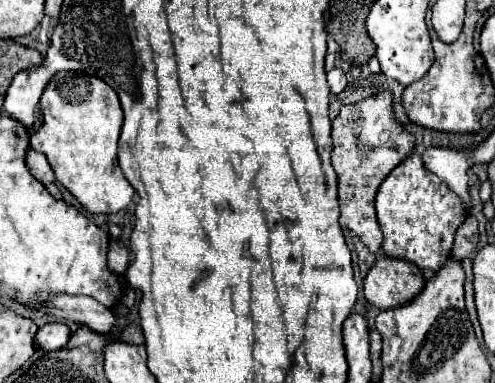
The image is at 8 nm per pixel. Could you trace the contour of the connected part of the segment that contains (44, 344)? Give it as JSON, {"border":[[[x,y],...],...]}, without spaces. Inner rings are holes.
{"border":[[[50,322],[50,324],[44,324],[42,328],[38,328],[38,332],[34,336],[34,346],[44,352],[54,352],[54,350],[64,348],[68,338],[70,338],[70,330],[66,324]]]}

